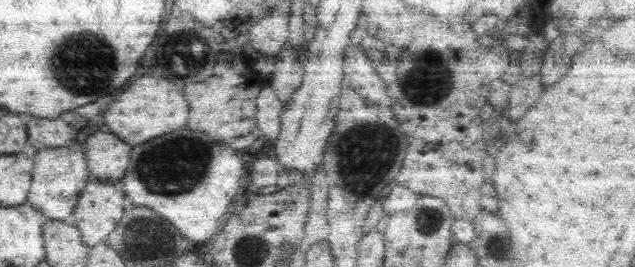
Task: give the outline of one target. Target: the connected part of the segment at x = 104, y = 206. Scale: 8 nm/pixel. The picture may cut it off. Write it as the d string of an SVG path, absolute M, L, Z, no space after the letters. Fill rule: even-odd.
M88 182L70 217L87 247L105 243L120 224L126 208L126 194L106 182Z

